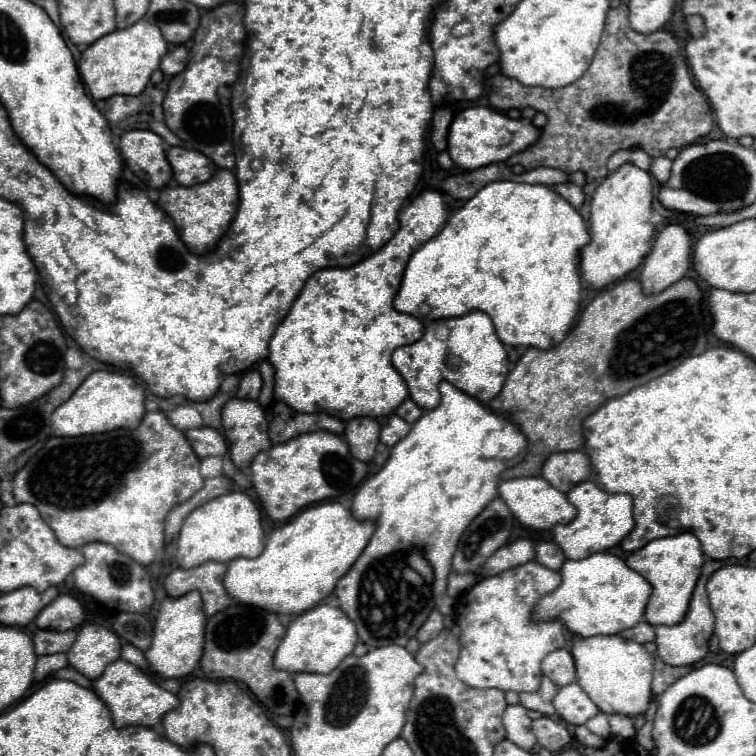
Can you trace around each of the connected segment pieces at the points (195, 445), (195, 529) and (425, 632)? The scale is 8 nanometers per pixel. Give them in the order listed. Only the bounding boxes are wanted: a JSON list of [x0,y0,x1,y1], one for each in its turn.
[[185,426,227,458],[177,492,265,568],[417,610,443,644]]

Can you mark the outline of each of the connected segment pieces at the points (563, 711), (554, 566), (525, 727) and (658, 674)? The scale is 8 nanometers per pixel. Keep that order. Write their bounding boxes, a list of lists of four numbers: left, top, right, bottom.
[[553,682,599,726],[535,542,565,570],[503,704,535,750],[653,660,691,694]]

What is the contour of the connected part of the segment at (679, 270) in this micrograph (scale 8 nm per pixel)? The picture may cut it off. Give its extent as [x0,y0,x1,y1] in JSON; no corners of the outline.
[639,224,691,296]

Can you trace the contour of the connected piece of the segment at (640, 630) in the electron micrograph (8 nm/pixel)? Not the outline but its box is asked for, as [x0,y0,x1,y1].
[619,620,655,644]

